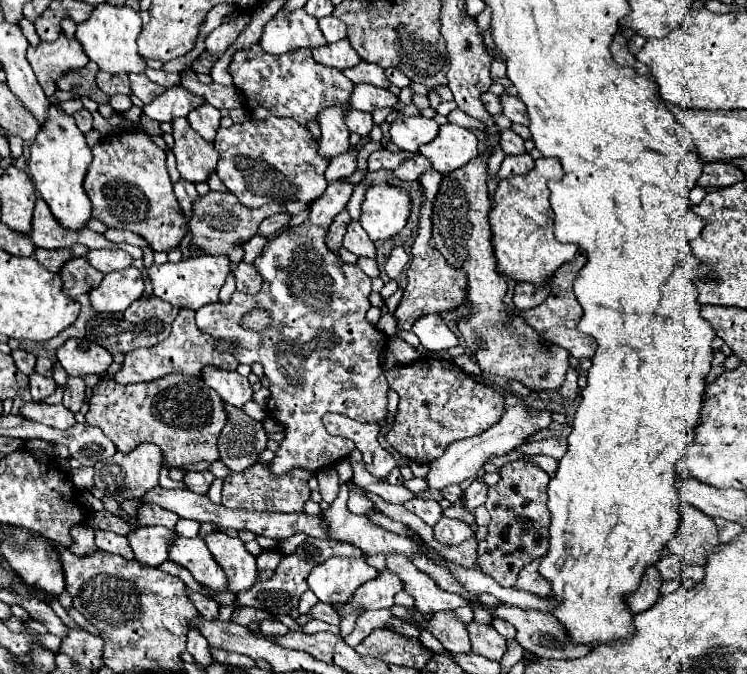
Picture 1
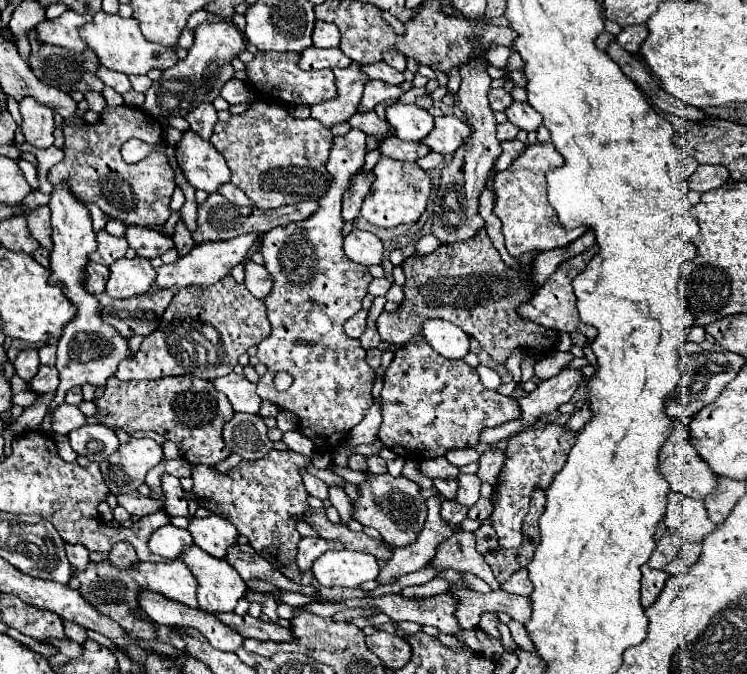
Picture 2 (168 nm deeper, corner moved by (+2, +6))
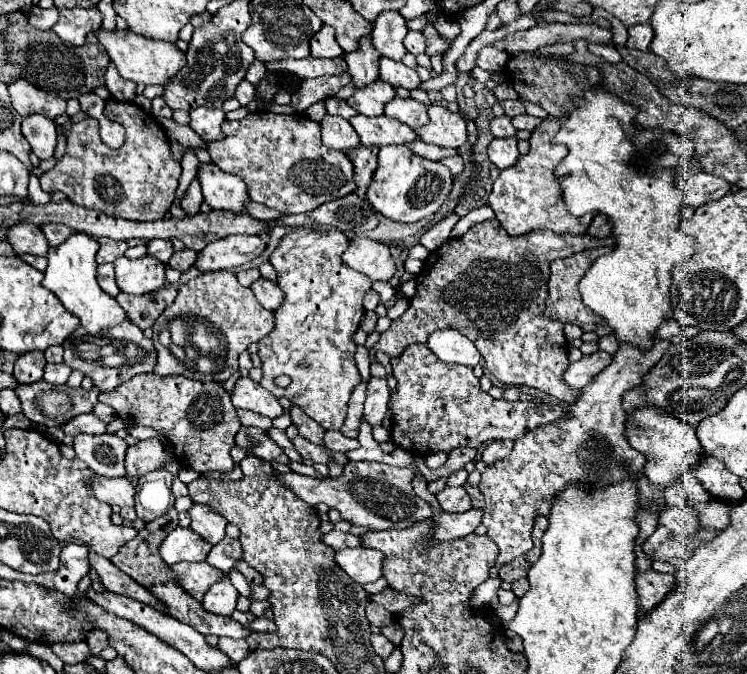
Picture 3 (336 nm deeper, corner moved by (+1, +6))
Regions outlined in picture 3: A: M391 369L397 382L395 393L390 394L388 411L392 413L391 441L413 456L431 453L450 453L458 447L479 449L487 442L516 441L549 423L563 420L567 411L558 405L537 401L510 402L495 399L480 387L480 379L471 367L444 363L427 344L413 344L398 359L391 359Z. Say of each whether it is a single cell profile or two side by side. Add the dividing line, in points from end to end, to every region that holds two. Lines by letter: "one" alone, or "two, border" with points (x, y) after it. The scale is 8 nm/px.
A: one

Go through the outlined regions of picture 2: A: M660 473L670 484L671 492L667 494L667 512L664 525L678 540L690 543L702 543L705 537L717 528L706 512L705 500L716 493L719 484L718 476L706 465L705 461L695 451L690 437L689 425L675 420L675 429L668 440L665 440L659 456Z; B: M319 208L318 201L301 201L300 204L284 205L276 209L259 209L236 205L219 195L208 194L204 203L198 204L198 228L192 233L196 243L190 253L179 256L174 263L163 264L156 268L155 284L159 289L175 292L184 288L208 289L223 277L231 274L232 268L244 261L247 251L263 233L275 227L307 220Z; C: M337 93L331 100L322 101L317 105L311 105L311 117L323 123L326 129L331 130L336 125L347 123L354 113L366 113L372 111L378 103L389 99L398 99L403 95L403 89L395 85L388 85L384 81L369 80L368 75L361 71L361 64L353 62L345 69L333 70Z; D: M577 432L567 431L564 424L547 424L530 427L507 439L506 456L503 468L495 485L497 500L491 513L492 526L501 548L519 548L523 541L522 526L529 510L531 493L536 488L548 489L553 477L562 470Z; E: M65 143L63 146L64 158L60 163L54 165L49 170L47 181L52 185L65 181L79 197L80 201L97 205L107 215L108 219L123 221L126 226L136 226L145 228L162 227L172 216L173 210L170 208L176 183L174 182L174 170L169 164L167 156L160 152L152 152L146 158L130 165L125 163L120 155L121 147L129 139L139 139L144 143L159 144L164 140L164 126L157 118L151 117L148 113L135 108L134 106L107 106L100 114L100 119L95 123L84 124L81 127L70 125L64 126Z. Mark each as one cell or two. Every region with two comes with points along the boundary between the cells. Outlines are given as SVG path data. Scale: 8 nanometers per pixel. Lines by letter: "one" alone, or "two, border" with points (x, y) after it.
A: two, border (671, 492), (677, 491), (691, 498), (698, 498), (704, 501)
B: two, border (260, 235), (254, 231), (219, 241), (196, 243)
C: two, border (369, 80), (363, 85), (362, 94), (356, 108), (357, 111)
D: one
E: one

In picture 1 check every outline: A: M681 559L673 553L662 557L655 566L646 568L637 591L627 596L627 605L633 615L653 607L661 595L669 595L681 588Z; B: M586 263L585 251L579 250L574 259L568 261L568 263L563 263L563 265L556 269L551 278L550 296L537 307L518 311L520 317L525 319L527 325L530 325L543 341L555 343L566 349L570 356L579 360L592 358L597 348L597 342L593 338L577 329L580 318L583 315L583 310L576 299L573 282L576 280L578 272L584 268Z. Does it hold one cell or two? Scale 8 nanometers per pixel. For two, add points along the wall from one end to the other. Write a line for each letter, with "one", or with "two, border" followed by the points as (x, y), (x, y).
A: two, border (655, 566), (662, 580), (659, 588), (661, 594)
B: one

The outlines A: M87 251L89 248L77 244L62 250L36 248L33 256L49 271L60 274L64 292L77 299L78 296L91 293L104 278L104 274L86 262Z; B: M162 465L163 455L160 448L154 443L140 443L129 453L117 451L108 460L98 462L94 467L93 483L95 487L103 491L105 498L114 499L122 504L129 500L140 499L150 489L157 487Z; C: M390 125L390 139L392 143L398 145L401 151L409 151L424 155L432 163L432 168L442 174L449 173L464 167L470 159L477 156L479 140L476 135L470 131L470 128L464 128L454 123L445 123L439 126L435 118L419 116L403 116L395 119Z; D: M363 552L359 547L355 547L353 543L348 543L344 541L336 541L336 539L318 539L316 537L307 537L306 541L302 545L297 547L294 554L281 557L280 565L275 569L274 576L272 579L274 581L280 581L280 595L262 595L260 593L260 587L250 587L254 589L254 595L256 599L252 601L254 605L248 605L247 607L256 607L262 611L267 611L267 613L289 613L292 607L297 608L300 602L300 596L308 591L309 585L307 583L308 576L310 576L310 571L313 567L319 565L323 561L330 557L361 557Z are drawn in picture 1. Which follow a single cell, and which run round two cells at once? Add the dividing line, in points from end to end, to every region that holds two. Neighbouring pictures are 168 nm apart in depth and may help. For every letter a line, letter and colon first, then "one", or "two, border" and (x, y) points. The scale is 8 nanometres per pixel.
A: two, border (84, 257), (70, 258), (61, 267), (60, 273)
B: one
C: two, border (439, 126), (435, 137), (422, 144), (417, 149), (418, 152)
D: one

